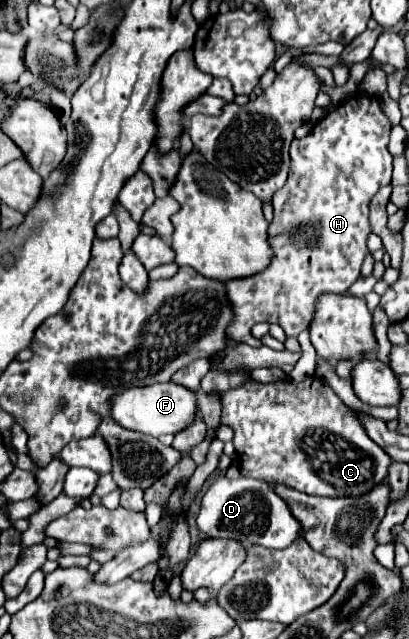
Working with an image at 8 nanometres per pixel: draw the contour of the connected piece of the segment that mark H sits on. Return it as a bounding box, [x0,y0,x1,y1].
[225,95,391,347]

